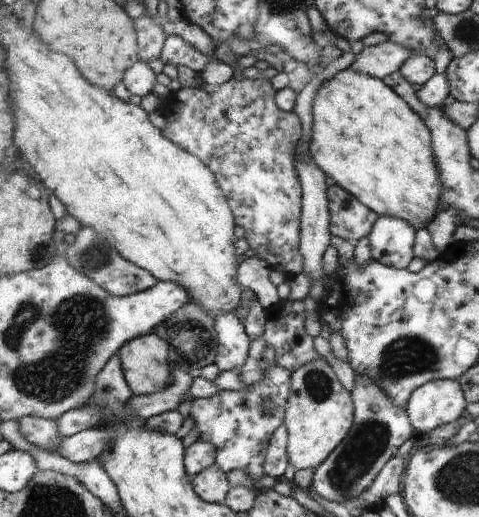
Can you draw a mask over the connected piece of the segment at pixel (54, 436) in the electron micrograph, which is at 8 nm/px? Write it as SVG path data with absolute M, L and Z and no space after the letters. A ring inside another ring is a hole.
M25 416L18 422L21 434L29 443L48 452L57 453L59 442L63 442L63 436L59 432L56 420Z

